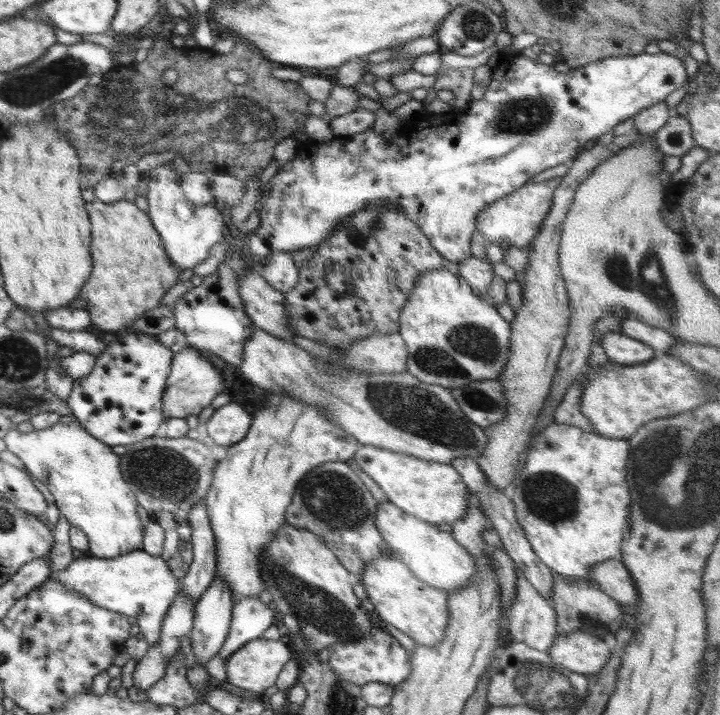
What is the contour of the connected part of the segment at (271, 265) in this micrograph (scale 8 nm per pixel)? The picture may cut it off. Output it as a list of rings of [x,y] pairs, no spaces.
[[[271,253],[260,271],[270,287],[285,293],[298,283],[299,269],[290,253]]]

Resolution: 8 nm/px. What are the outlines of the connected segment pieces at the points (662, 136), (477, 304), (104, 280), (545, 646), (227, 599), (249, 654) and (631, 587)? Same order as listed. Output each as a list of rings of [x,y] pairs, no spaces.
[[[673,114],[668,122],[655,133],[657,146],[666,156],[684,156],[688,150],[697,147],[690,122]]]
[[[434,269],[422,273],[422,276],[417,279],[413,288],[414,289],[410,291],[406,305],[404,305],[400,313],[398,330],[398,333],[400,333],[400,336],[404,339],[406,348],[408,349],[408,360],[406,360],[406,362],[407,370],[410,374],[413,374],[419,381],[424,381],[426,384],[443,386],[448,389],[464,387],[474,381],[482,379],[500,380],[500,373],[502,373],[502,369],[504,369],[506,361],[508,361],[508,353],[510,352],[510,329],[512,328],[510,322],[507,322],[500,313],[498,313],[496,306],[486,303],[484,299],[474,293],[474,290],[470,288],[464,278],[461,278],[457,272],[448,269]]]
[[[125,198],[118,202],[105,203],[94,199],[86,202],[86,210],[90,216],[92,228],[92,244],[90,256],[92,258],[92,274],[80,290],[80,300],[86,300],[86,312],[92,318],[92,326],[98,330],[116,331],[120,328],[129,330],[130,323],[141,317],[147,310],[160,304],[166,291],[177,284],[180,270],[170,262],[164,250],[162,238],[150,220],[150,216],[140,210],[132,200]]]
[[[516,568],[516,576],[516,597],[512,599],[507,609],[507,628],[511,638],[513,641],[526,643],[530,648],[549,652],[552,641],[558,635],[557,615],[553,610],[553,605],[534,589],[534,585],[526,580],[524,573],[518,568]]]
[[[214,575],[214,579],[210,581],[210,585],[206,591],[200,595],[198,602],[195,604],[195,618],[193,621],[193,628],[189,630],[188,634],[191,638],[191,650],[196,657],[196,665],[206,668],[207,662],[219,654],[224,641],[229,633],[229,627],[232,619],[232,612],[235,602],[230,587],[226,585],[226,581],[220,575]]]
[[[255,638],[226,659],[227,682],[250,692],[263,693],[274,686],[282,667],[293,657],[290,644]]]
[[[619,558],[606,559],[589,568],[590,579],[610,598],[620,604],[636,604],[638,590],[626,566]]]

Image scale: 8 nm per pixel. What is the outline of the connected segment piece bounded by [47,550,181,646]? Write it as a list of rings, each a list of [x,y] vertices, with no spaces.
[[[142,550],[110,559],[77,555],[64,569],[49,573],[47,580],[58,580],[66,588],[86,596],[96,606],[136,617],[149,646],[160,639],[162,622],[174,597],[181,590],[180,580],[174,578],[161,556],[156,557]]]

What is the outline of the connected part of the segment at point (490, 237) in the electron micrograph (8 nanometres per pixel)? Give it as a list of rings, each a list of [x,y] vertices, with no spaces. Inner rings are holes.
[[[555,177],[538,183],[527,182],[504,198],[486,205],[484,209],[478,211],[476,231],[484,234],[484,238],[490,243],[498,242],[506,247],[526,248],[542,228],[542,221],[554,199],[554,189],[560,185],[560,181],[562,178]]]

